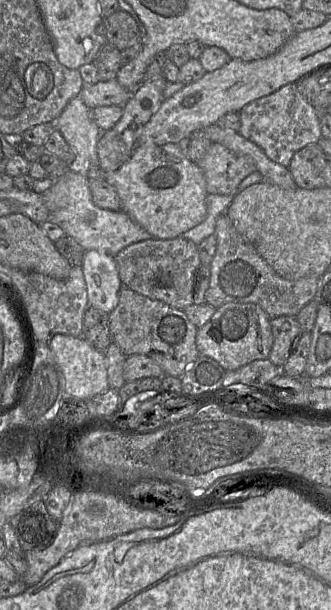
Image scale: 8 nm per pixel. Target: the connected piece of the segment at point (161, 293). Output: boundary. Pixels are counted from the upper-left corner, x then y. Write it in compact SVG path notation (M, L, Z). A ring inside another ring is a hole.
M181 236L169 240L143 240L123 248L114 260L123 287L182 311L194 304L194 276L201 261L197 246L191 240Z

